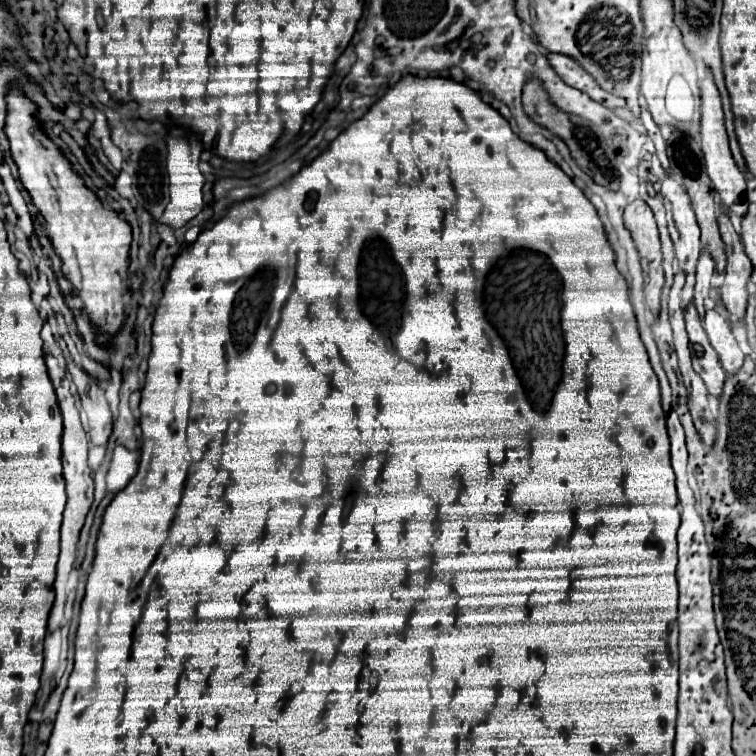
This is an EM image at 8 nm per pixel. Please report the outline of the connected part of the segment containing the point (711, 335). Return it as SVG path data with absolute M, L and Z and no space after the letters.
M708 310L704 316L704 330L708 334L708 340L712 348L716 350L720 364L726 374L734 376L744 362L744 354L732 334L732 328L724 316L720 316L716 310Z

